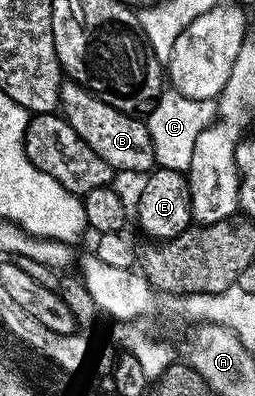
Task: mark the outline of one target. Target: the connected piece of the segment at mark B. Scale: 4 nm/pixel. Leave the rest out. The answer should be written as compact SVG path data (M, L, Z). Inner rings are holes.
M64 79L59 85L59 108L69 126L73 126L73 130L77 130L77 134L81 134L81 138L85 138L85 142L89 142L94 152L105 158L111 168L120 173L146 173L156 163L149 130L138 115L122 112L101 102L101 98L94 96L87 88L82 88L68 79Z

